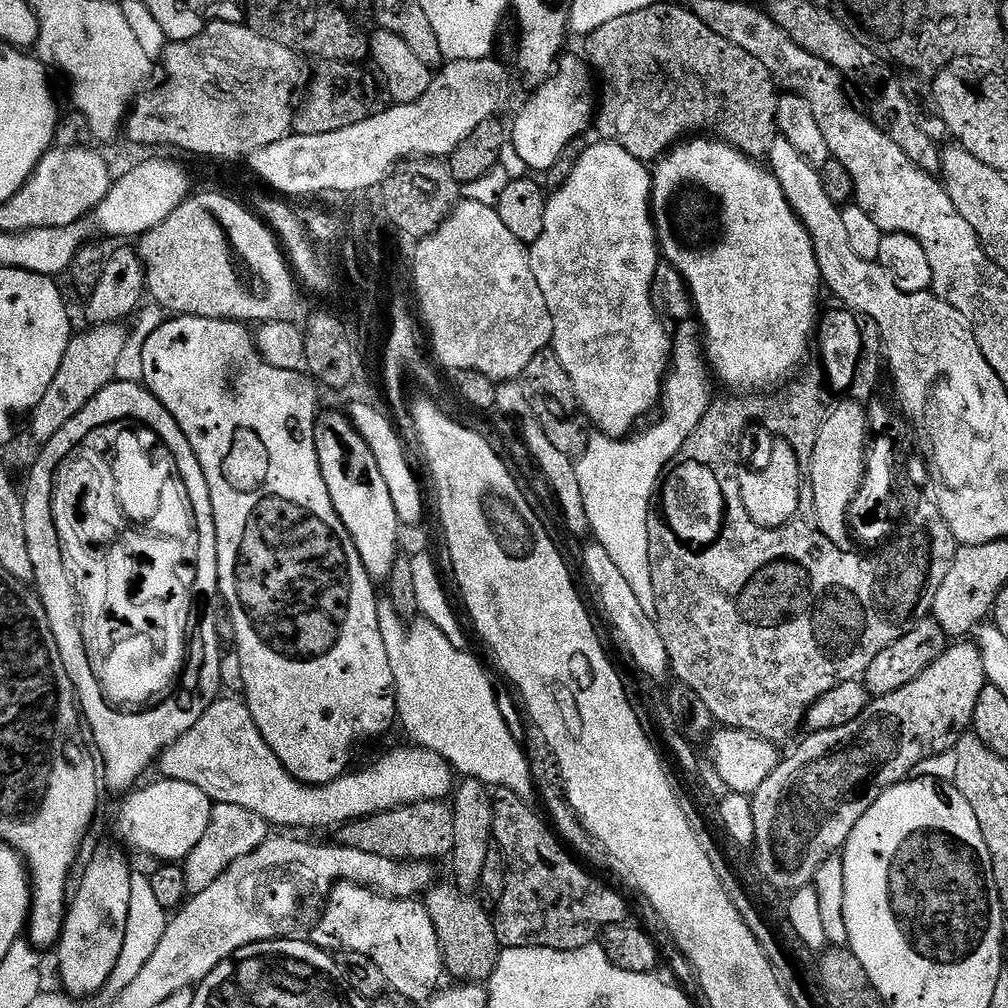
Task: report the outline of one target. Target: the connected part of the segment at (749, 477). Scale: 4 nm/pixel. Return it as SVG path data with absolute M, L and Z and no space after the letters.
M783 438L774 441L776 442L772 446L770 458L762 470L752 472L744 468L739 474L739 490L743 505L750 514L750 520L760 529L778 529L791 523L799 515L802 500L802 480L804 484L802 460L789 441Z

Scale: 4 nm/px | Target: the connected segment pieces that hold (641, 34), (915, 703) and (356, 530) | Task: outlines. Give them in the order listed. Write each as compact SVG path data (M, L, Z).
M657 2L646 10L638 10L634 14L622 14L622 18L614 18L614 22L606 22L606 26L593 32L591 36L587 37L586 44L588 44L586 60L598 81L598 107L594 112L594 128L600 131L599 139L601 141L622 146L622 150L626 150L626 154L634 154L634 158L645 162L659 160L661 156L693 134L711 134L732 148L736 148L744 156L764 158L771 152L772 143L778 139L776 130L778 85L773 80L770 70L766 70L766 66L762 66L762 62L758 62L758 58L754 58L754 54L746 54L746 50L742 50L742 46L734 46L734 42L726 42L726 38L722 38L722 34L714 34L714 30L710 30L710 26L706 26L706 22L702 22L702 18L693 14L691 7L684 5L683 8L680 4Z
M975 643L953 644L956 644L953 648L952 645L945 647L943 654L926 666L914 682L906 682L906 686L902 686L902 690L894 690L894 694L875 697L866 710L854 718L854 722L846 722L834 730L805 735L805 740L789 756L781 759L774 774L770 774L770 778L766 778L766 782L752 793L756 868L770 887L786 894L809 887L820 867L843 849L854 826L862 822L862 814L878 802L884 791L909 779L911 768L912 771L919 769L922 762L949 751L958 739L957 733L971 725L974 706L978 706L978 694L982 694L986 683L984 663Z
M326 412L316 422L316 449L322 478L326 478L326 490L330 490L330 502L334 502L338 518L342 518L350 538L354 538L354 546L373 581L387 581L401 555L402 525L386 486L384 469L378 466L367 439L347 415Z

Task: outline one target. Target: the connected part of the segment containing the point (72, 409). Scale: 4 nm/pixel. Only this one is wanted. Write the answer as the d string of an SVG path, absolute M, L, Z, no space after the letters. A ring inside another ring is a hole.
M123 323L92 326L81 334L73 335L66 346L66 354L62 358L62 366L58 366L58 374L50 384L50 390L42 398L42 402L30 414L32 420L32 436L37 445L43 446L77 416L97 396L106 385L117 379L118 358L130 343L130 336Z

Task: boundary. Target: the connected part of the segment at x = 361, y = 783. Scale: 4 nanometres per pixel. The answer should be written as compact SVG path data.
M217 698L206 711L202 714L202 718L198 718L195 726L182 738L175 741L161 752L158 757L159 775L165 780L177 780L178 782L190 782L190 786L198 786L198 790L202 790L202 794L206 794L217 804L229 804L230 806L242 806L242 810L250 810L254 814L258 814L268 823L269 826L278 827L280 830L288 830L284 828L332 828L350 824L354 820L364 820L367 816L379 816L382 812L393 812L395 808L407 808L409 804L421 804L424 800L444 800L451 797L454 792L454 780L452 784L452 776L454 777L454 769L451 764L448 764L438 754L428 752L419 746L407 746L408 748L396 748L393 752L388 752L373 768L364 768L361 772L355 770L349 771L343 776L339 776L336 780L331 780L330 783L321 786L313 786L310 784L302 784L299 780L294 779L291 774L282 766L282 762L278 762L278 758L274 754L274 750L270 750L270 746L262 738L262 734L258 730L258 726L254 722L254 718L250 714L247 703L243 699L224 700Z

